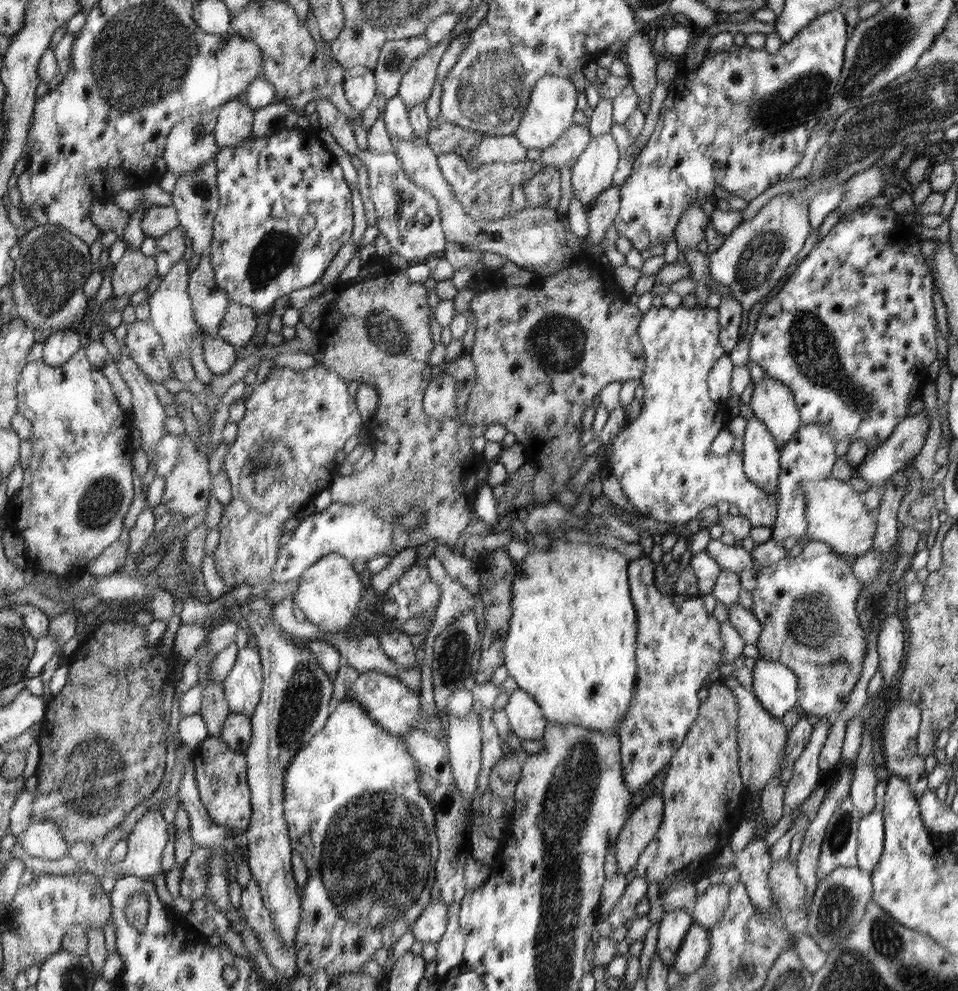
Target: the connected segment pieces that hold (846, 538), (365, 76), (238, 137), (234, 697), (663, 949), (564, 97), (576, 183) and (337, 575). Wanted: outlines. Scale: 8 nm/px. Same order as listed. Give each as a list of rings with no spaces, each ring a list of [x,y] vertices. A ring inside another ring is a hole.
[[[833,477],[804,483],[808,498],[809,526],[806,539],[819,541],[831,546],[835,553],[847,559],[860,554],[866,555],[874,547],[878,522],[864,504],[864,497],[848,483]]]
[[[352,66],[345,70],[346,95],[352,107],[362,114],[362,111],[376,100],[377,84],[373,70],[366,66]]]
[[[230,99],[218,111],[215,141],[220,148],[239,146],[254,136],[255,111],[247,102]]]
[[[243,640],[231,672],[223,679],[222,688],[231,712],[252,716],[260,702],[263,668],[258,647]]]
[[[670,910],[665,913],[660,922],[656,954],[668,970],[672,970],[671,965],[675,963],[683,940],[694,924],[694,918],[686,910]]]
[[[546,75],[532,87],[531,104],[520,122],[519,130],[516,130],[514,135],[527,149],[544,150],[552,146],[552,142],[558,140],[562,132],[572,124],[574,112],[576,112],[575,84],[568,78]]]
[[[610,133],[591,137],[571,168],[571,185],[585,210],[604,189],[614,184],[613,178],[621,154]]]
[[[330,553],[316,561],[298,578],[293,602],[304,612],[306,618],[325,631],[343,634],[350,628],[350,620],[362,598],[362,580],[346,557]]]

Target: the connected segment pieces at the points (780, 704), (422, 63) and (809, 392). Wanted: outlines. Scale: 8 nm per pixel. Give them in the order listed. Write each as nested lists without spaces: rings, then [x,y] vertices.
[[[759,657],[752,673],[752,690],[772,716],[782,719],[788,710],[797,708],[798,678],[791,668],[780,661]]]
[[[448,34],[440,44],[428,49],[415,60],[415,63],[402,75],[397,96],[404,101],[408,110],[428,101],[434,88],[439,63],[450,42]]]
[[[860,207],[860,209],[842,217],[836,225],[816,243],[809,254],[798,264],[782,289],[764,303],[756,322],[753,336],[748,342],[749,357],[760,365],[765,374],[782,381],[795,396],[799,406],[803,425],[820,425],[834,437],[836,443],[850,438],[850,441],[862,440],[868,452],[887,443],[899,427],[900,422],[909,416],[920,388],[924,388],[928,377],[928,366],[934,360],[940,360],[940,312],[936,312],[936,280],[932,268],[928,266],[928,256],[924,255],[924,241],[913,233],[913,227],[904,223],[900,212],[888,208]]]

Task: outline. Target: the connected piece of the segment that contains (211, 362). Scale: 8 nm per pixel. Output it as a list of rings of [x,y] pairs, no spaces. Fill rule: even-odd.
[[[216,335],[205,338],[203,356],[208,368],[214,375],[224,375],[234,366],[237,353],[232,344]]]

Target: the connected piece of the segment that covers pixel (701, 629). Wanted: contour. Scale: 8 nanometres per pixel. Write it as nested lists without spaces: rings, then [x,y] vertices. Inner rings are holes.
[[[641,556],[630,560],[628,564],[628,582],[630,596],[636,610],[636,668],[637,684],[630,701],[628,712],[619,726],[619,740],[622,745],[623,774],[627,787],[632,793],[640,790],[650,778],[654,778],[670,758],[679,750],[683,740],[690,734],[698,717],[698,706],[704,691],[704,680],[716,668],[720,667],[722,659],[722,645],[720,640],[720,622],[713,615],[708,614],[702,597],[688,597],[673,594],[667,596],[660,592],[655,584],[655,564],[650,558]]]

